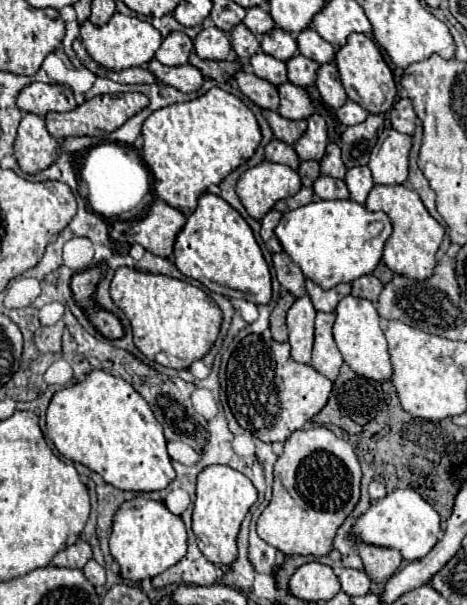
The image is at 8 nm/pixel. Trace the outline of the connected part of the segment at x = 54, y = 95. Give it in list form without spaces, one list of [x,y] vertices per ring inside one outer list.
[[[30,83],[20,91],[16,103],[22,111],[38,117],[50,111],[72,111],[78,107],[72,91],[60,83]]]

